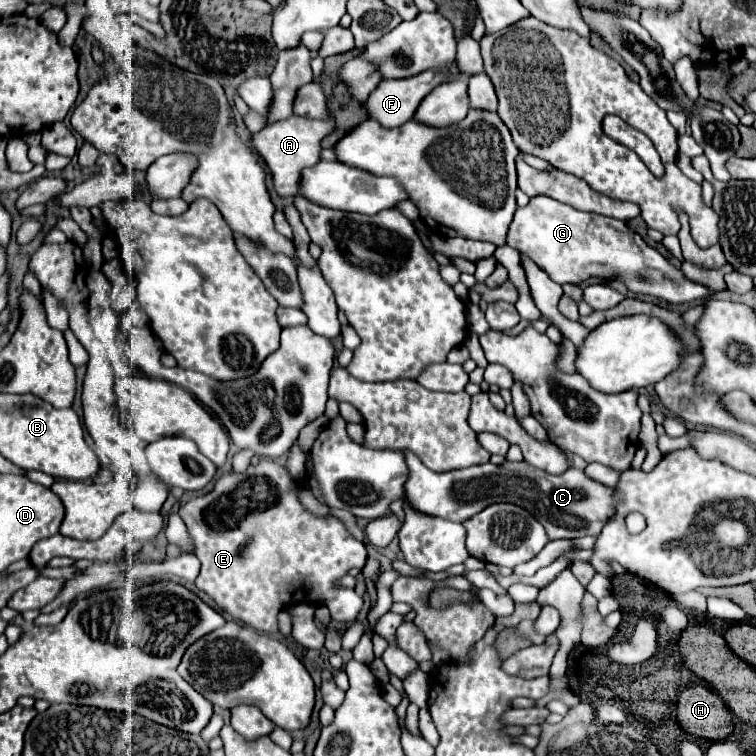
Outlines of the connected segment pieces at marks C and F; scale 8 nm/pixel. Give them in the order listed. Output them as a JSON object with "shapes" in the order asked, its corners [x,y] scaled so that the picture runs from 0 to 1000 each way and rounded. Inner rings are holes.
{"shapes":[[[[544,597],[536,599],[541,631],[536,639],[541,665],[560,679],[615,689],[652,665],[681,665],[697,673],[721,700],[726,713],[761,713],[792,708],[800,689],[811,681],[811,647],[782,636],[769,620],[750,620],[742,628],[716,623],[697,610],[665,610],[663,615],[642,612],[591,626],[565,620]]],[[[562,94],[544,104],[504,107],[480,136],[488,155],[504,168],[528,168],[546,157],[557,131],[586,107],[583,94]]]]}

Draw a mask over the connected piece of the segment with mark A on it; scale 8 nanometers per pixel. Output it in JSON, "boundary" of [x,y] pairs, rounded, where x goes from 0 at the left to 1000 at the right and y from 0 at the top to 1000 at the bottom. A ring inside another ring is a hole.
{"boundary":[[[385,152],[380,160],[366,160],[348,168],[343,176],[332,179],[332,189],[340,202],[351,210],[353,224],[358,226],[361,245],[369,261],[390,261],[396,247],[396,229],[406,218],[417,218],[422,213],[425,184],[438,176],[440,163],[433,157],[406,157]]]}

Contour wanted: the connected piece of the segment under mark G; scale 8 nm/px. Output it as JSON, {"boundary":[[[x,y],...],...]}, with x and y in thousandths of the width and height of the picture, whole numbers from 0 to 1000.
{"boundary":[[[721,258],[705,261],[697,274],[681,279],[671,321],[697,335],[739,377],[769,374],[776,366],[811,369],[827,374],[835,388],[864,390],[890,403],[927,398],[943,390],[938,380],[909,369],[898,353],[888,351],[866,327],[856,324],[827,292],[774,282]]]}

